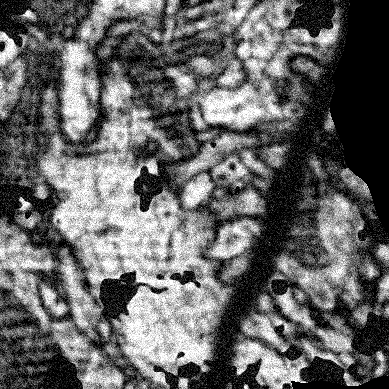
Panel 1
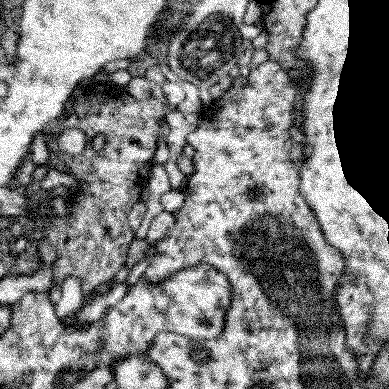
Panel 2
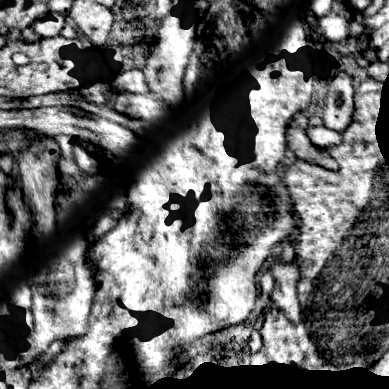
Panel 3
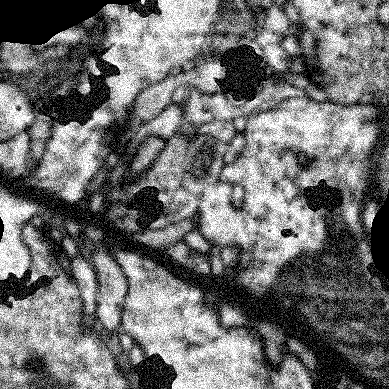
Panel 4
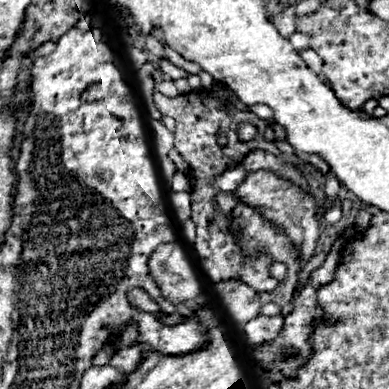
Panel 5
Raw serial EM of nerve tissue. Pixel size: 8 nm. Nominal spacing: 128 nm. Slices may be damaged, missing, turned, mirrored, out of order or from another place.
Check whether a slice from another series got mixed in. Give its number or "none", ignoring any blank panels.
none

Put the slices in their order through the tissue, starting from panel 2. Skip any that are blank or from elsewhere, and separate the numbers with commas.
2, 5, 4, 1, 3

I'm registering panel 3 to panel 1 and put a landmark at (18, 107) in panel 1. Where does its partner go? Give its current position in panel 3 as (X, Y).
(311, 34)

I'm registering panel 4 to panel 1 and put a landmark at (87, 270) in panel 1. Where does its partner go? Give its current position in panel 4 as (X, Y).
(122, 301)

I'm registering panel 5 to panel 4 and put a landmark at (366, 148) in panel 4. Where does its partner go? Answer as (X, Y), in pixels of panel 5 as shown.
(15, 94)

